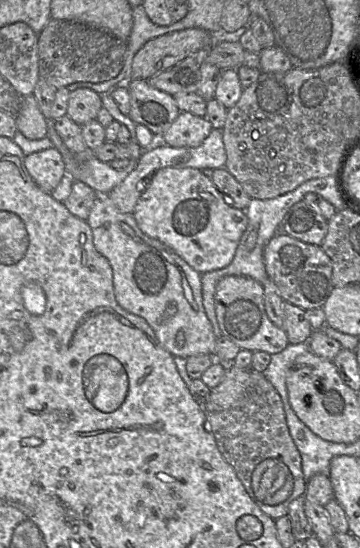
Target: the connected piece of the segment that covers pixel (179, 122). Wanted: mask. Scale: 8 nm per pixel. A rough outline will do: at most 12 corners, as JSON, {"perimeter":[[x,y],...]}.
{"perimeter":[[180,112],[161,135],[171,147],[197,147],[213,129],[205,117]]}

